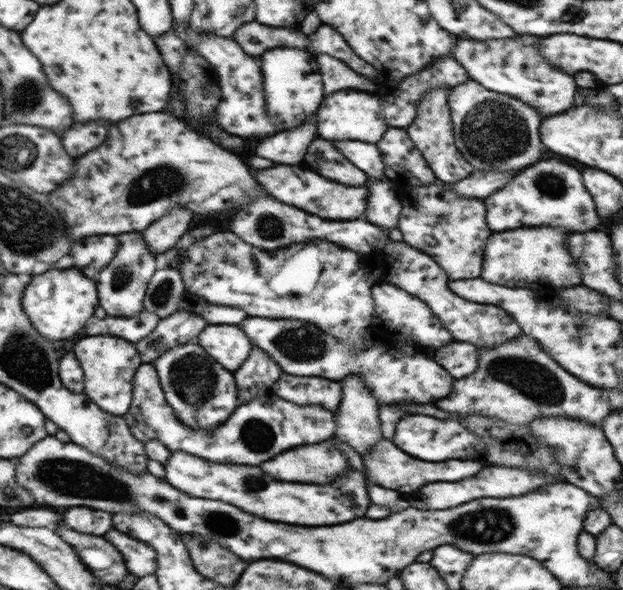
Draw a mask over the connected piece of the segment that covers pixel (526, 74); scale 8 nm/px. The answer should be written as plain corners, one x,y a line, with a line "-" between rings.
453,33
451,36
451,56
467,70
469,79
477,81
481,86
525,101
537,108
541,116
563,112
574,105
577,81
574,75
553,68
551,63
545,61
541,49
537,47
540,36
516,33
515,37
489,41
467,39

